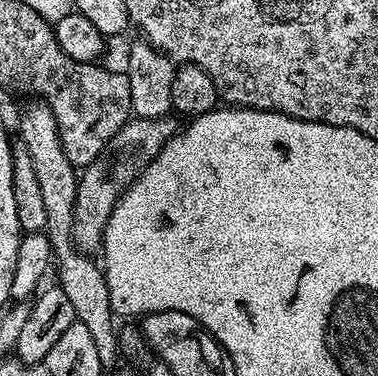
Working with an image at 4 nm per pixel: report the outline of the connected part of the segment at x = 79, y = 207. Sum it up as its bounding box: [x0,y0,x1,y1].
[73,113,180,256]

